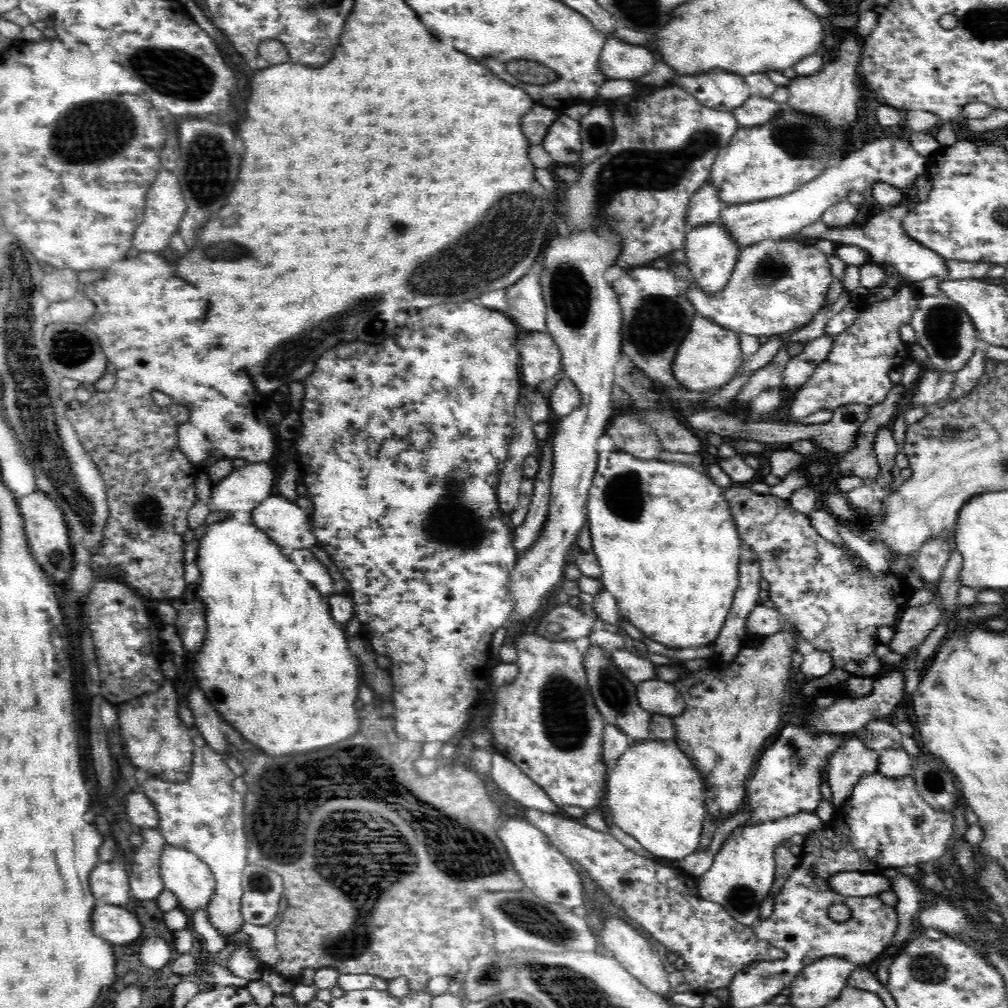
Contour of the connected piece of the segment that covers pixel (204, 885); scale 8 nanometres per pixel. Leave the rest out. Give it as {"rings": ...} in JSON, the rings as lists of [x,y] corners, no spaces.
{"rings":[[[164,844],[160,856],[160,877],[164,888],[176,894],[185,911],[190,913],[208,907],[215,890],[215,876],[197,854]]]}

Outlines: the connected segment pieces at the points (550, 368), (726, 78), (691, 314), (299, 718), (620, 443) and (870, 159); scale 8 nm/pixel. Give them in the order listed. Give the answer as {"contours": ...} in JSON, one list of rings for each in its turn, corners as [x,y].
{"contours":[[[[521,331],[517,341],[524,384],[538,385],[543,380],[562,375],[561,352],[547,332]]],[[[721,68],[697,76],[676,75],[671,83],[688,91],[700,104],[726,112],[742,106],[753,95],[744,78]]],[[[642,266],[640,270],[628,270],[626,274],[622,273],[620,278],[614,282],[614,290],[620,302],[620,308],[622,309],[622,353],[630,357],[630,361],[636,370],[641,374],[650,376],[652,381],[661,382],[661,392],[668,394],[673,403],[679,398],[684,400],[691,400],[694,402],[702,402],[706,400],[710,393],[690,393],[685,390],[683,386],[679,386],[673,374],[671,373],[671,366],[673,363],[673,356],[677,353],[677,348],[684,340],[685,334],[691,327],[691,322],[695,317],[695,308],[693,304],[686,298],[686,296],[680,293],[676,289],[676,279],[674,273],[669,269],[658,269],[652,266]]],[[[230,518],[220,520],[208,525],[203,536],[198,541],[198,567],[201,578],[198,580],[195,598],[200,599],[206,607],[206,620],[208,620],[208,636],[204,640],[204,644],[196,651],[196,675],[197,686],[204,690],[208,702],[220,712],[220,716],[234,726],[234,730],[238,730],[244,740],[248,740],[250,744],[254,744],[255,748],[264,750],[264,754],[268,756],[282,756],[282,754],[304,754],[304,752],[314,752],[318,748],[348,740],[355,737],[360,729],[360,718],[356,714],[356,698],[358,698],[358,689],[360,686],[360,678],[358,678],[358,668],[356,662],[352,660],[346,636],[342,628],[336,626],[336,621],[332,618],[329,604],[324,603],[322,596],[307,578],[301,576],[296,571],[296,567],[292,565],[292,561],[283,554],[274,541],[269,538],[264,531],[258,529],[253,523],[240,523]]],[[[626,414],[612,418],[606,435],[614,442],[616,451],[629,453],[640,461],[658,459],[660,452],[664,451],[658,433],[654,433],[641,419]]],[[[889,136],[880,137],[868,144],[862,144],[842,162],[828,168],[821,176],[804,183],[790,194],[744,204],[724,204],[719,212],[720,220],[717,222],[742,249],[762,240],[776,240],[794,235],[804,227],[819,221],[829,206],[847,199],[849,192],[862,193],[865,188],[871,190],[876,181],[891,184],[899,189],[908,188],[915,184],[916,178],[923,172],[924,156],[910,144],[910,141]]]]}

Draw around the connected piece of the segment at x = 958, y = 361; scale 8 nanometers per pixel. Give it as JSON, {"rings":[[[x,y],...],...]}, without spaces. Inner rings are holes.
{"rings":[[[921,294],[919,306],[916,308],[915,314],[912,314],[910,325],[916,331],[915,342],[926,350],[928,358],[932,362],[932,368],[935,370],[958,372],[966,366],[966,362],[982,346],[971,316],[965,308],[946,294]]]}

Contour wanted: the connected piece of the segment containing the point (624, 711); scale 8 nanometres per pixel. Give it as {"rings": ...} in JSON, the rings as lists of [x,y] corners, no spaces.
{"rings":[[[589,645],[584,653],[582,657],[587,683],[595,706],[601,712],[605,724],[620,728],[635,741],[648,739],[649,726],[654,714],[639,706],[636,684],[616,667],[616,662],[612,661],[610,652],[606,649]]]}

